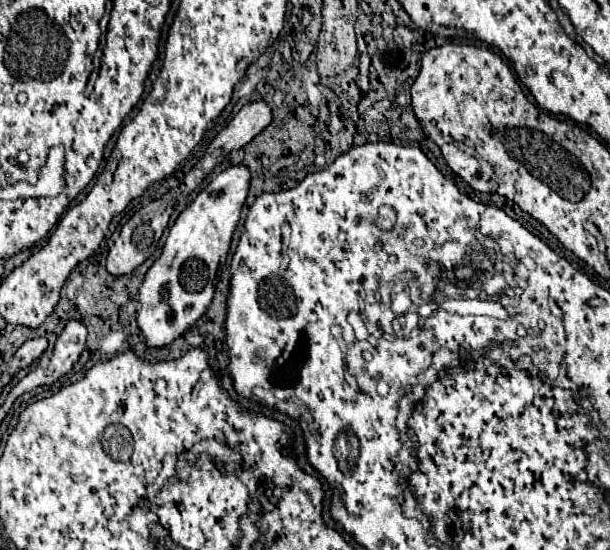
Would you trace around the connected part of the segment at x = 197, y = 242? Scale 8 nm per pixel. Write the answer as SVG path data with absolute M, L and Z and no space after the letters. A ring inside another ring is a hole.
M227 167L173 223L159 259L149 267L137 293L137 325L149 347L165 347L167 343L173 343L179 335L183 335L183 331L195 325L211 305L215 279L227 259L247 191L247 167Z

